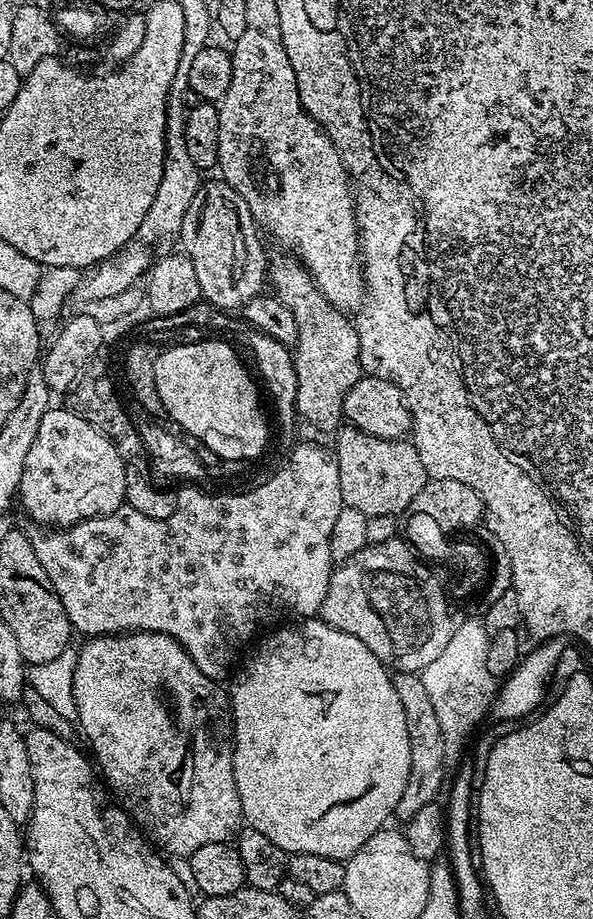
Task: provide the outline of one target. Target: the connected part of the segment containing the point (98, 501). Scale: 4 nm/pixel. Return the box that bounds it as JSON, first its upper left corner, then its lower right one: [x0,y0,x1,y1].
[18,406,126,530]

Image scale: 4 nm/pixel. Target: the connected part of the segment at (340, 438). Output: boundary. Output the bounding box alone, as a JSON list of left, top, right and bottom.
[334,426,430,518]

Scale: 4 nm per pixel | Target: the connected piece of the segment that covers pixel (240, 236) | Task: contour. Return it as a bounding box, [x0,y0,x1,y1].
[178,178,270,310]

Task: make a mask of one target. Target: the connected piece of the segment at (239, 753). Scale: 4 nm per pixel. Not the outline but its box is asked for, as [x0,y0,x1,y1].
[230,618,410,862]

